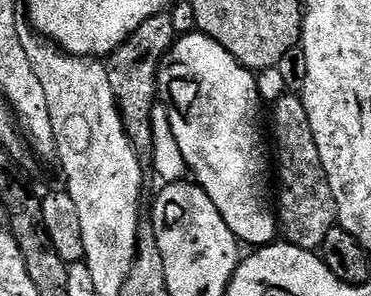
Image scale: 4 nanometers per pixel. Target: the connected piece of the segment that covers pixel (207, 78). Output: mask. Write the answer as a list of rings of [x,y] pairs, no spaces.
[[[197,31],[179,36],[175,40],[174,46],[162,58],[162,65],[158,69],[158,101],[166,106],[168,123],[172,123],[172,133],[176,135],[176,143],[180,143],[180,153],[184,155],[186,160],[186,168],[192,177],[194,173],[193,180],[206,192],[208,199],[212,199],[212,203],[216,203],[216,211],[220,211],[224,223],[228,223],[232,235],[237,237],[243,246],[250,245],[246,247],[269,245],[280,233],[280,226],[275,210],[272,208],[271,198],[270,201],[266,198],[266,145],[262,142],[262,129],[258,126],[258,104],[261,103],[262,97],[258,94],[258,81],[254,77],[257,76],[251,70],[245,69],[227,49],[220,47],[220,43],[216,43],[205,33]]]

